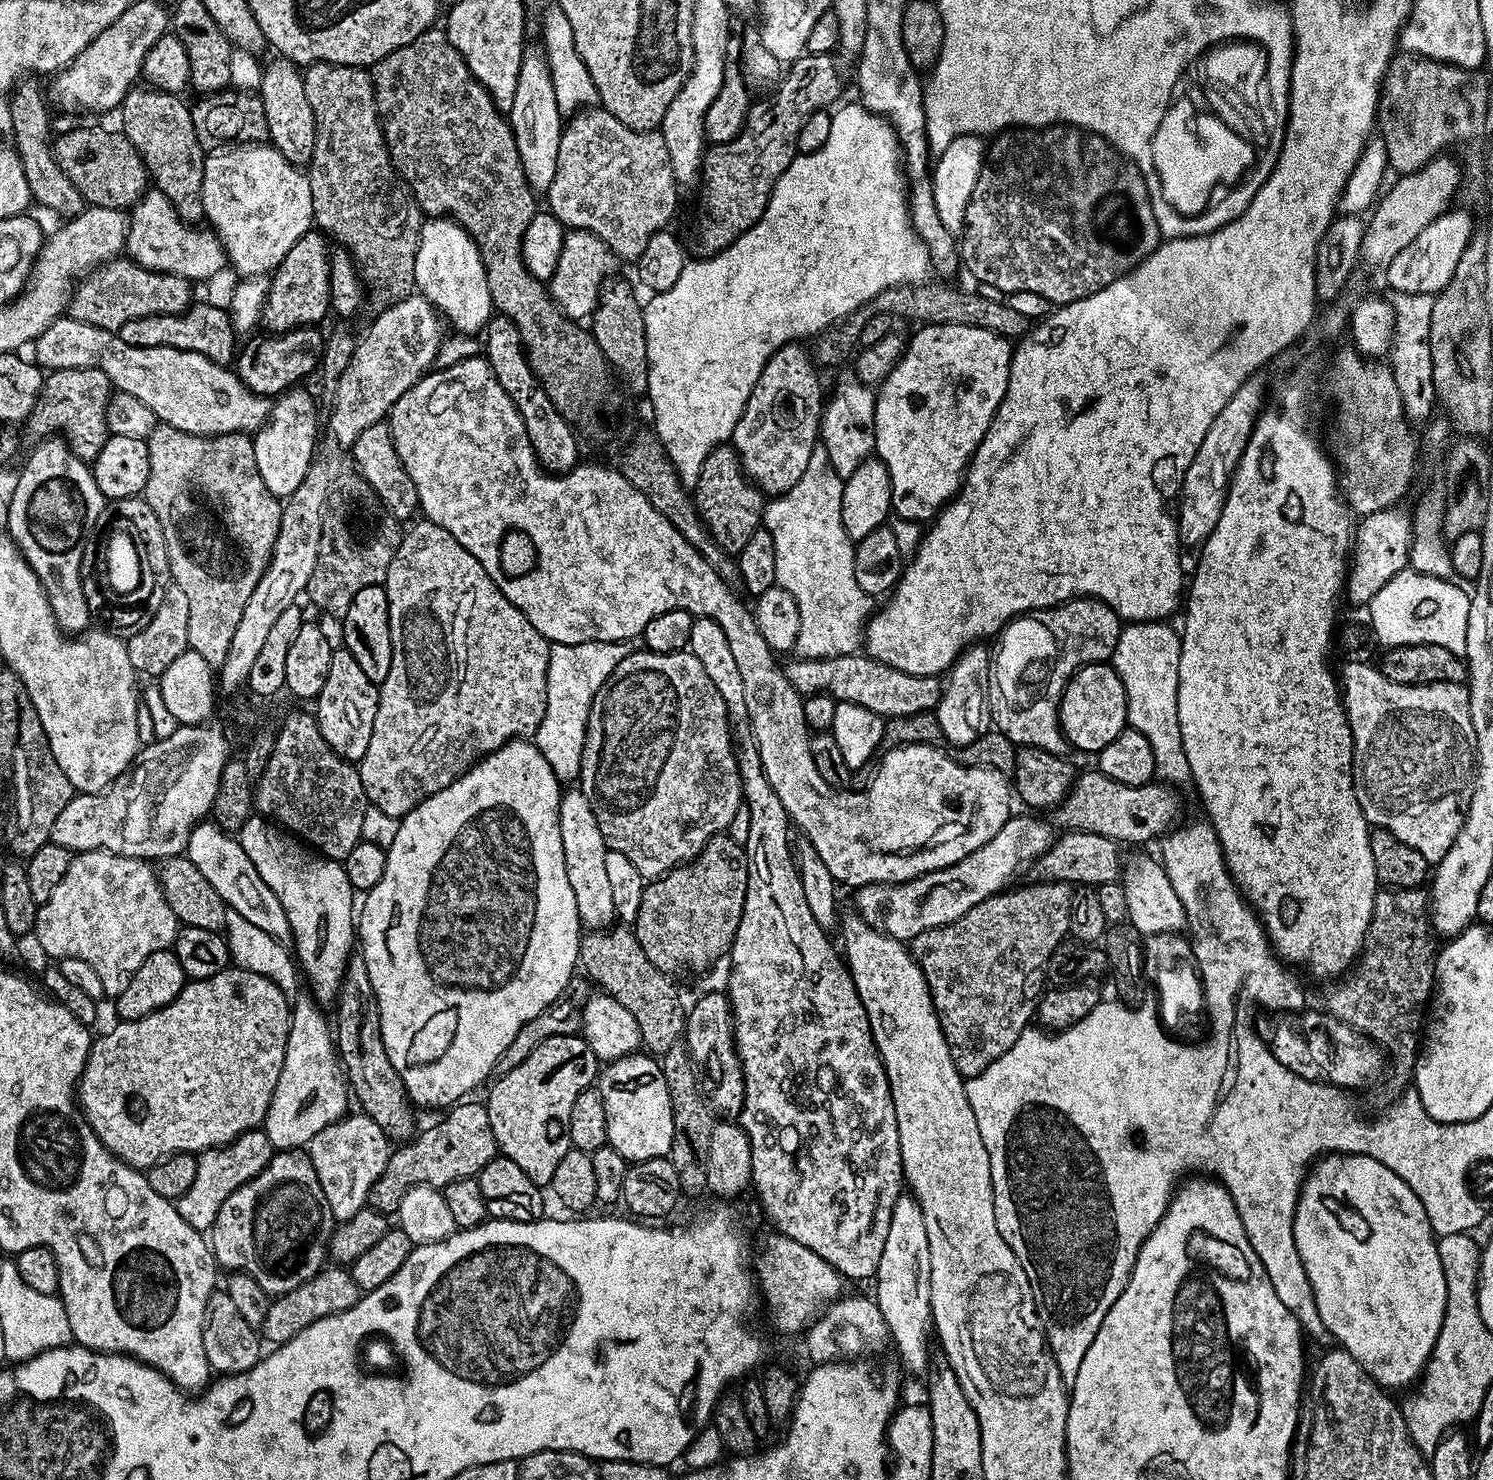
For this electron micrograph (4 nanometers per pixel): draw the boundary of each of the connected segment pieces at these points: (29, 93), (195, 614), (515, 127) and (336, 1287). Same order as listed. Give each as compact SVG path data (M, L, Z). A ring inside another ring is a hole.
M24 78L10 92L12 101L8 104L8 116L12 119L12 136L16 139L14 151L20 158L20 170L27 195L29 192L42 207L64 216L60 218L71 218L83 212L86 205L82 194L78 194L78 186L74 186L74 182L66 178L52 156L50 135L48 136L49 105L46 103L45 89L42 84L40 88L39 82L41 81L36 78Z
M163 423L153 428L146 438L150 478L142 496L154 514L158 514L162 545L170 562L171 583L186 590L186 599L190 602L188 647L202 654L213 670L220 669L222 662L226 662L234 630L238 630L238 621L242 619L242 610L246 610L246 602L250 602L254 586L258 586L268 569L280 529L282 500L262 480L252 441L253 437L243 432L195 436Z
M525 55L518 74L514 106L506 115L508 125L512 127L514 142L518 146L518 158L521 159L526 182L534 193L547 193L550 182L554 180L554 170L557 169L558 146L564 133L565 121L554 98L552 71L548 69L548 61L543 55Z
M337 1264L327 1265L314 1279L308 1280L284 1296L277 1297L271 1303L260 1327L261 1335L267 1343L270 1341L270 1344L282 1345L300 1333L306 1326L312 1325L318 1318L328 1317L330 1314L352 1308L361 1295L361 1290L354 1282L349 1269Z

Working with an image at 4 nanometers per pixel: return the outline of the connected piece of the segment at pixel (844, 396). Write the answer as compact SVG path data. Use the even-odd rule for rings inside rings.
M846 369L840 370L842 372L838 376L832 400L823 407L818 433L831 466L843 480L848 479L861 463L871 457L876 445L876 428L873 426L876 417L875 391L861 383L853 369Z

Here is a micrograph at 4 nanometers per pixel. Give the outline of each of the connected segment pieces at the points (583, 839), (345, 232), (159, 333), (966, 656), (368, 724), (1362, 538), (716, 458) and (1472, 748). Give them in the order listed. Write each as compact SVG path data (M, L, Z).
M579 790L565 791L561 795L558 818L566 878L570 878L570 890L574 890L574 902L578 906L581 925L588 930L607 930L613 927L617 914L605 869L608 847L602 838L602 830L598 830L598 818L594 818L590 802L586 802L583 792Z
M309 64L302 75L316 123L314 154L306 168L315 227L325 237L336 239L340 243L337 245L351 256L366 293L367 307L372 307L373 313L385 312L390 305L413 295L416 288L415 255L422 225L420 207L400 179L388 153L376 109L371 71L345 64Z
M193 303L178 316L147 316L126 322L119 330L124 344L130 346L170 346L178 350L190 350L210 358L215 364L231 365L238 348L237 333L227 311L212 304Z
M969 645L947 673L939 706L934 710L943 739L962 748L975 745L993 727L992 722L992 656L985 645Z
M337 647L330 658L330 674L326 674L322 690L314 701L314 715L322 738L326 738L330 747L344 760L358 762L366 754L370 734L374 734L374 714L378 710L379 697L379 687L366 678L354 654L350 654L348 648Z
M1404 506L1387 508L1363 517L1355 525L1350 549L1350 563L1346 569L1346 600L1367 606L1398 573L1408 568L1408 552L1412 549L1412 517Z
M731 446L715 448L706 458L706 462L702 462L702 470L698 474L694 489L694 499L696 511L699 512L708 535L712 537L712 543L733 558L739 555L746 542L750 541L754 532L762 526L765 493L749 480L740 466L740 455Z
M1352 658L1344 669L1339 669L1338 683L1344 702L1344 712L1348 716L1348 725L1352 731L1352 789L1356 791L1356 797L1360 803L1360 809L1372 828L1385 828L1398 842L1406 842L1406 846L1414 846L1422 858L1426 858L1429 866L1439 864L1442 858L1446 858L1446 850L1454 846L1454 838L1464 825L1464 814L1468 810L1468 803L1472 797L1472 781L1476 779L1476 739L1474 738L1474 722L1470 722L1470 698L1467 685L1458 683L1434 683L1400 685L1392 681L1379 667L1371 668L1368 664Z

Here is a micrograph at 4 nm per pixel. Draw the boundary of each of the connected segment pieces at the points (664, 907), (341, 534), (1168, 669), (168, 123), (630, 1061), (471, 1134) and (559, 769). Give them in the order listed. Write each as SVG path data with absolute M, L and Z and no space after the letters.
M721 834L710 838L693 860L671 868L665 876L645 883L634 931L642 950L646 950L646 958L650 958L658 970L677 974L680 970L704 972L719 956L727 957L740 925L742 910L746 906L747 881L748 856L743 843Z
M362 478L357 479L354 489L348 489L346 494L354 497L354 502L348 506L349 518L346 520L344 515L332 512L325 515L317 561L304 591L309 603L336 620L345 617L360 590L371 585L383 585L390 562L400 548L402 535L399 520L380 503L376 492Z
M1168 622L1129 623L1121 627L1118 646L1110 657L1118 678L1126 690L1128 724L1146 734L1150 750L1154 750L1156 776L1169 786L1188 784L1192 779L1186 746L1182 746L1182 730L1178 726L1178 658L1181 633Z
M134 86L126 94L126 98L120 103L118 115L124 125L122 131L124 137L138 150L142 162L148 171L148 179L154 185L155 191L160 192L174 206L176 215L185 224L199 225L205 219L204 207L202 206L202 174L206 151L199 145L198 137L194 130L192 109L186 103L180 101L181 97L174 92L161 92L159 88L151 86Z
M637 1050L631 1056L607 1061L598 1072L598 1091L602 1106L605 1107L607 1143L614 1150L618 1150L622 1158L635 1162L668 1156L671 1153L674 1142L674 1114L670 1106L670 1090L666 1090L664 1070L655 1055Z
M453 1103L444 1114L448 1116L430 1125L424 1133L421 1131L409 1142L401 1143L401 1148L389 1155L386 1170L378 1182L374 1182L368 1195L368 1204L375 1212L395 1214L400 1209L406 1190L419 1184L428 1184L431 1188L442 1190L450 1182L479 1177L482 1166L486 1166L486 1162L498 1155L487 1107L483 1103L468 1103Z
M616 641L614 643L606 642L589 642L589 643L576 643L576 644L552 644L550 646L550 662L547 664L547 702L546 702L546 714L543 715L542 722L536 728L534 733L534 743L541 754L550 762L550 766L555 772L555 776L558 777L562 784L568 784L568 782L575 783L580 777L581 770L581 754L585 746L585 732L588 729L588 720L590 706L593 705L593 700L597 696L598 690L605 684L606 678L613 673L618 666L618 663L622 662L622 659L629 656L630 653L636 650L635 643L633 641Z

